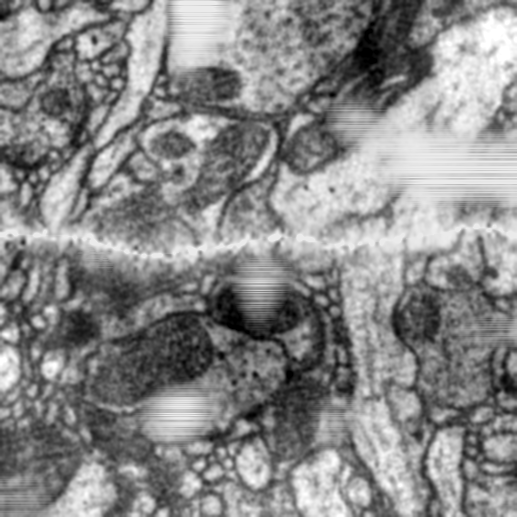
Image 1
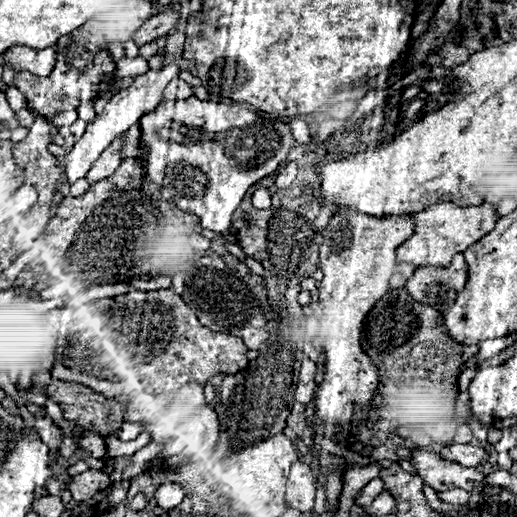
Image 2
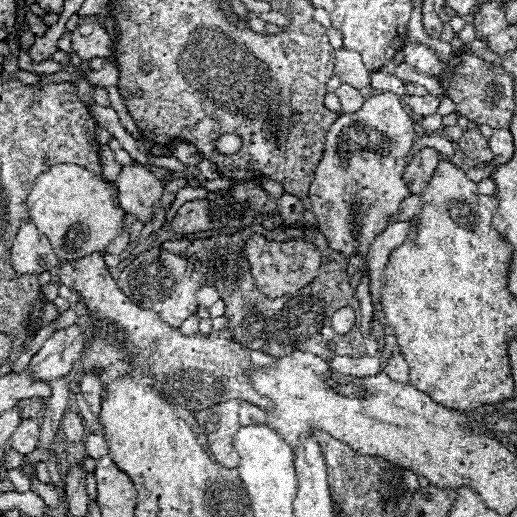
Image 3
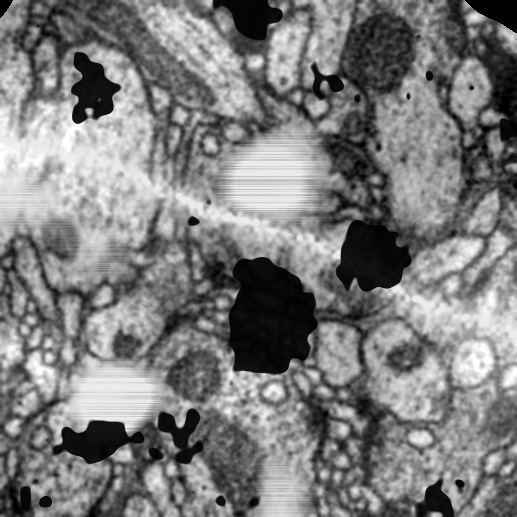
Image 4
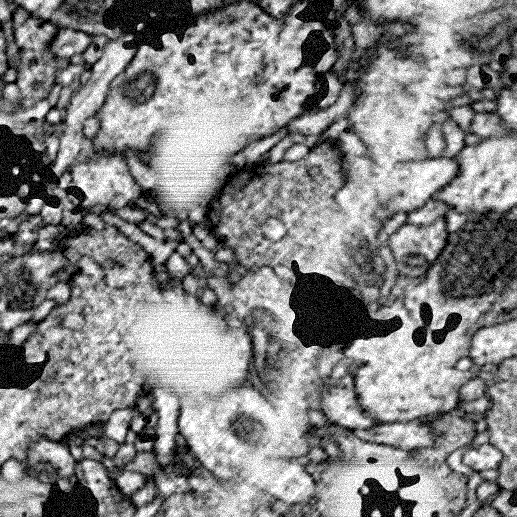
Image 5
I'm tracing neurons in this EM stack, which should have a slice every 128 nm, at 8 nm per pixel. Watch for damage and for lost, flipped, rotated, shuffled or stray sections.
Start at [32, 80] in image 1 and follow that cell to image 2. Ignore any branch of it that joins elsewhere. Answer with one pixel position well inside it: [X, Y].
[19, 58]

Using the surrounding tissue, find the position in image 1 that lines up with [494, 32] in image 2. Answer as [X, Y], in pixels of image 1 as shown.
[451, 2]

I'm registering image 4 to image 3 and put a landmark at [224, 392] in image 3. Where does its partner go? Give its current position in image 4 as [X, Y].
[334, 146]

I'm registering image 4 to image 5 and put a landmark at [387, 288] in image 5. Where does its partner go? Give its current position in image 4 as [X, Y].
[359, 161]

